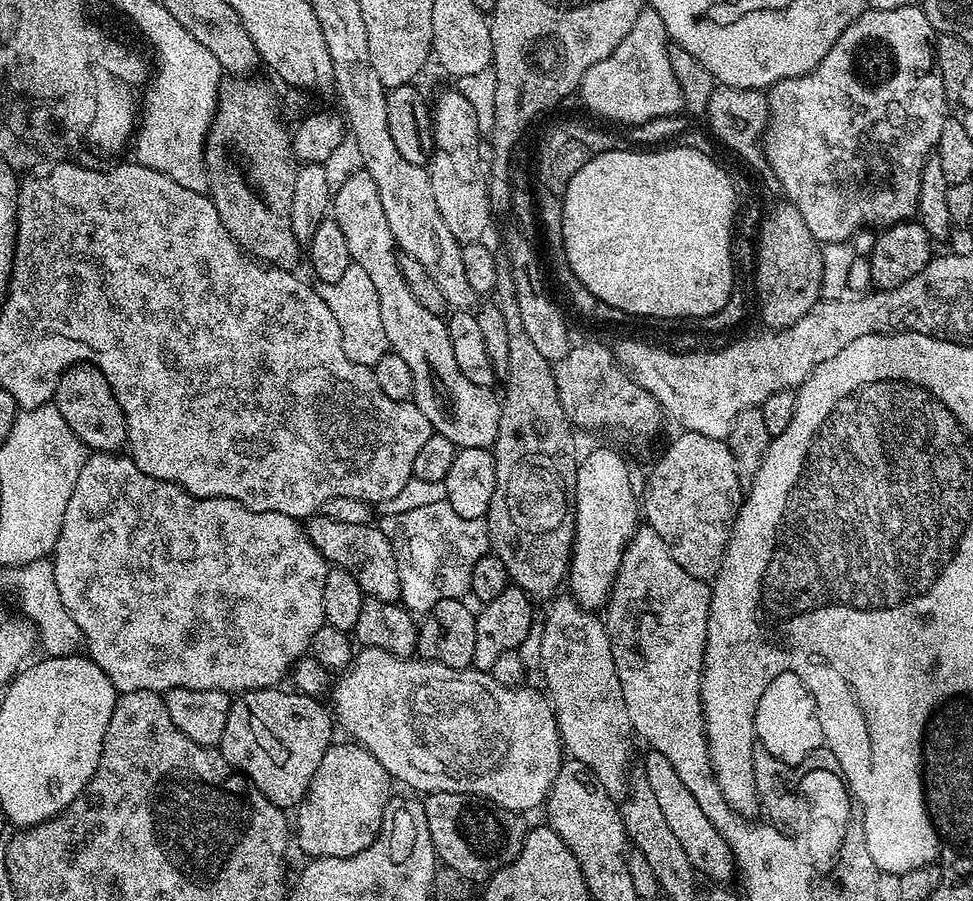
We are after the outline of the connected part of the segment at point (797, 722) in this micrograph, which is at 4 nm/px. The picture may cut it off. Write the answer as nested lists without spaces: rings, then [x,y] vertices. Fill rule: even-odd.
[[[783,672],[763,691],[755,711],[755,730],[759,745],[788,765],[801,764],[811,753],[823,747],[824,735],[815,693],[798,678],[798,674]]]

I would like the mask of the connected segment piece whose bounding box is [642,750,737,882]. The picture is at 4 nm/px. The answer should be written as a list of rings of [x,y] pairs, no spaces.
[[[651,750],[645,751],[642,767],[646,782],[650,782],[650,791],[654,794],[654,799],[658,801],[658,807],[666,817],[666,823],[670,826],[670,831],[678,838],[682,845],[682,850],[686,850],[686,858],[696,868],[701,877],[709,876],[712,882],[728,882],[728,879],[737,875],[736,860],[732,857],[730,846],[718,830],[714,830],[714,822],[706,818],[705,812],[698,806],[694,799],[694,794],[686,790],[686,785],[678,778],[674,766],[670,766],[670,761],[662,758],[662,754]]]

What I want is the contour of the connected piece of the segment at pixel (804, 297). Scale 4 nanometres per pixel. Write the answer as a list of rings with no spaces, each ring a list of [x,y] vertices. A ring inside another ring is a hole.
[[[781,202],[772,213],[770,211],[763,217],[758,227],[758,239],[755,241],[755,253],[756,253],[756,266],[754,285],[756,284],[756,294],[754,290],[754,296],[760,299],[760,320],[764,323],[763,327],[768,330],[775,330],[778,328],[788,328],[794,322],[798,322],[798,318],[802,318],[802,314],[806,314],[815,304],[820,303],[821,288],[823,286],[823,247],[819,240],[814,238],[814,234],[810,234],[809,228],[806,226],[806,222],[802,218],[802,214],[798,214],[798,210],[794,205]]]

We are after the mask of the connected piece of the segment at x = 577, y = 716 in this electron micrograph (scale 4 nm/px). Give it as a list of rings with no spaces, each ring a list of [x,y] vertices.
[[[557,595],[547,608],[548,617],[540,632],[540,668],[544,671],[543,687],[556,714],[560,742],[565,753],[587,766],[612,797],[623,797],[633,763],[634,733],[626,698],[622,698],[622,682],[614,670],[608,631],[595,611],[581,608],[571,595]]]

